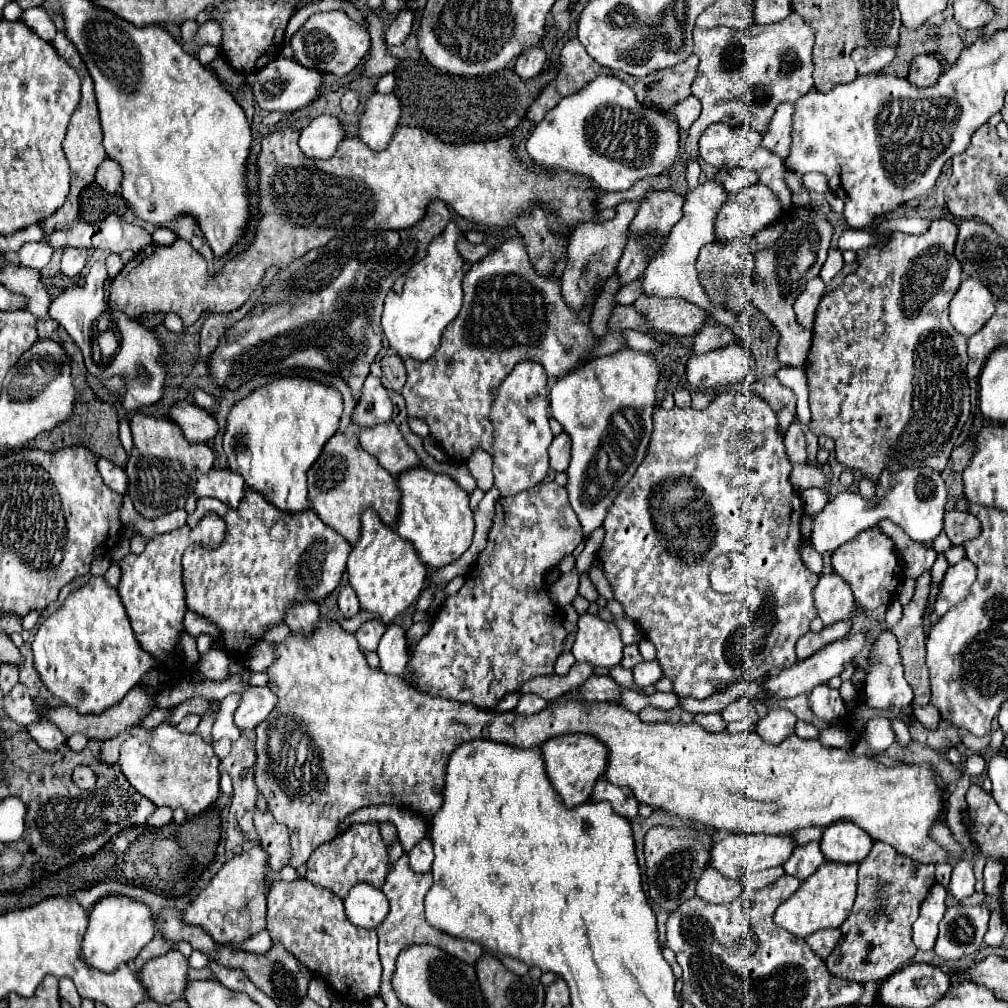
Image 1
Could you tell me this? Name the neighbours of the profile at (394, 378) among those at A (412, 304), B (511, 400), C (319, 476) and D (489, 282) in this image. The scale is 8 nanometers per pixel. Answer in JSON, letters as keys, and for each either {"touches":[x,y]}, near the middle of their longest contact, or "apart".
{"A":{"touches":[397,353]},"B":"apart","C":"apart","D":{"touches":[406,375]}}

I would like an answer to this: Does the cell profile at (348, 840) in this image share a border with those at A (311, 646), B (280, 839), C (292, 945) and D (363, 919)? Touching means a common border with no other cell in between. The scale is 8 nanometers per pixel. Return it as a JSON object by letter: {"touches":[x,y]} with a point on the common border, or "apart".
{"A":{"touches":[321,844]},"B":"apart","C":{"touches":[324,886]},"D":{"touches":[361,882]}}

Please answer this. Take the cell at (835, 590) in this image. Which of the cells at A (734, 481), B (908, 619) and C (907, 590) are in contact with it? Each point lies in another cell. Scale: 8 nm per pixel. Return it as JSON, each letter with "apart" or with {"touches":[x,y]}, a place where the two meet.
{"A":{"touches":[813,596]},"B":"apart","C":"apart"}

